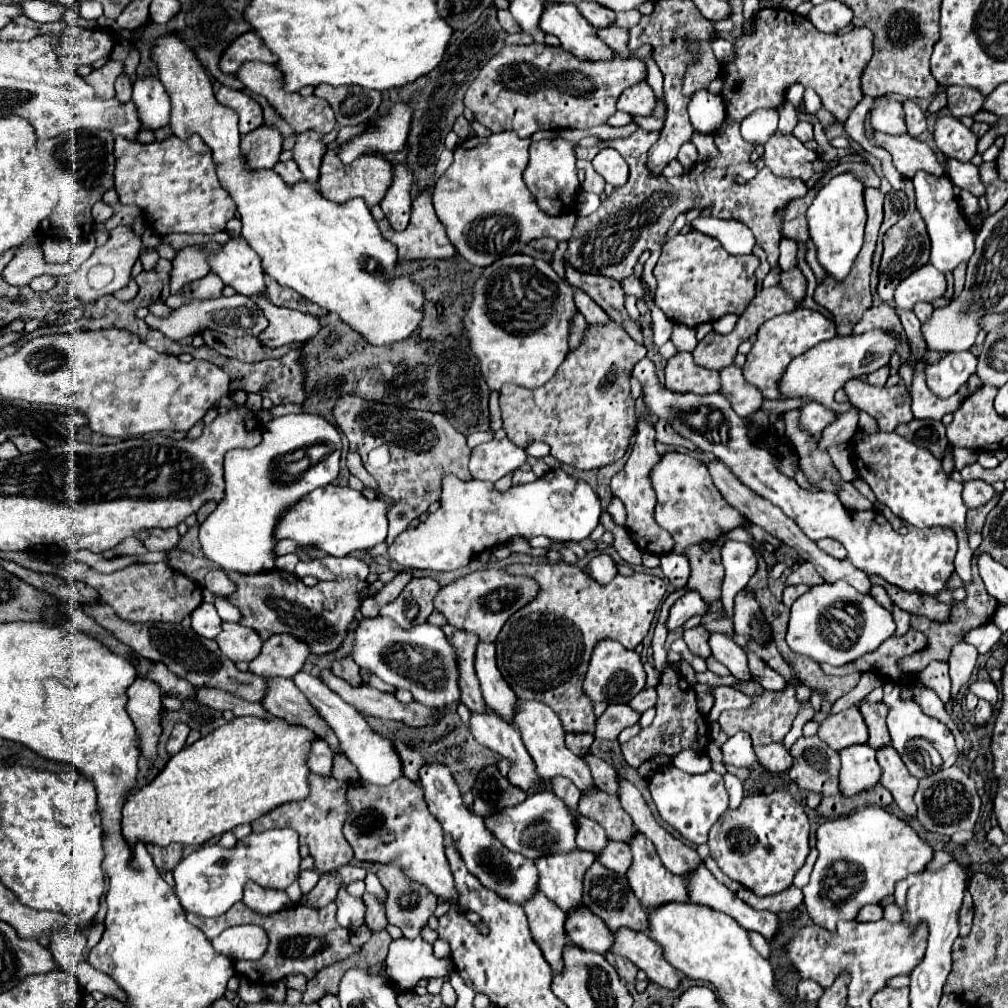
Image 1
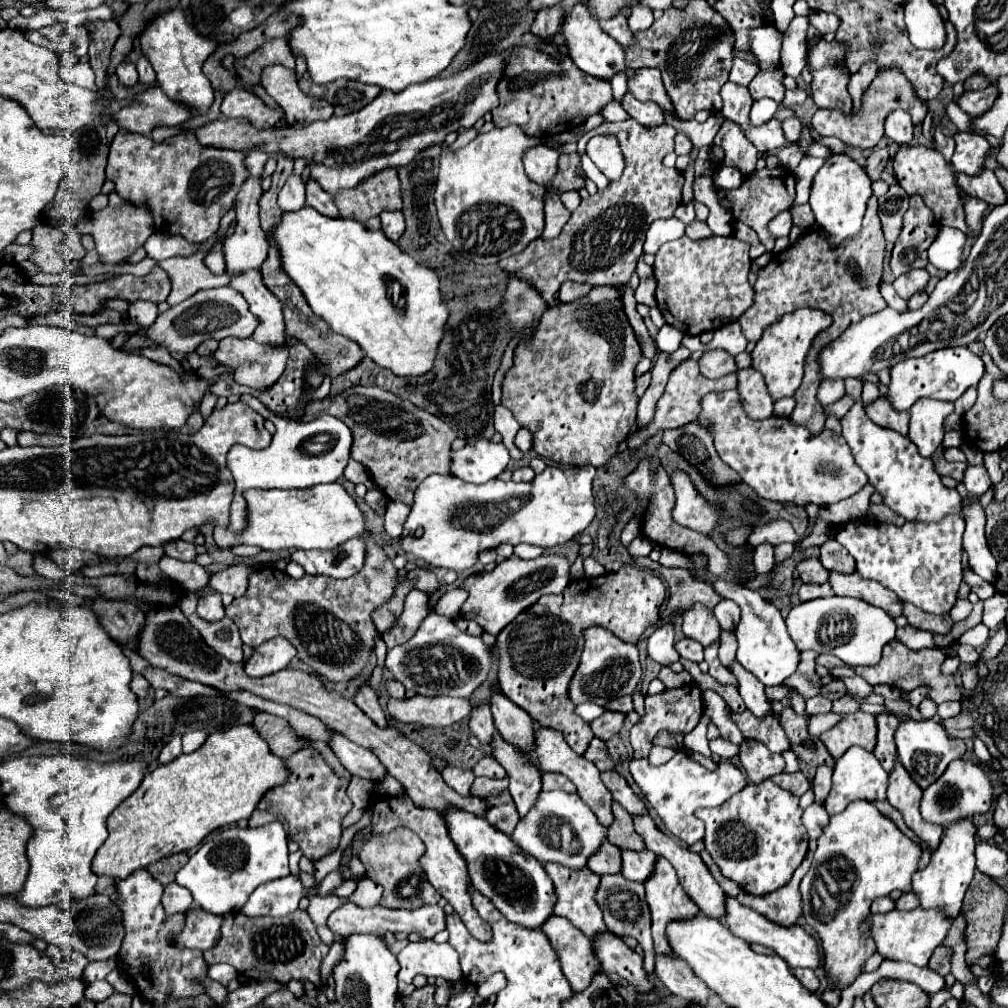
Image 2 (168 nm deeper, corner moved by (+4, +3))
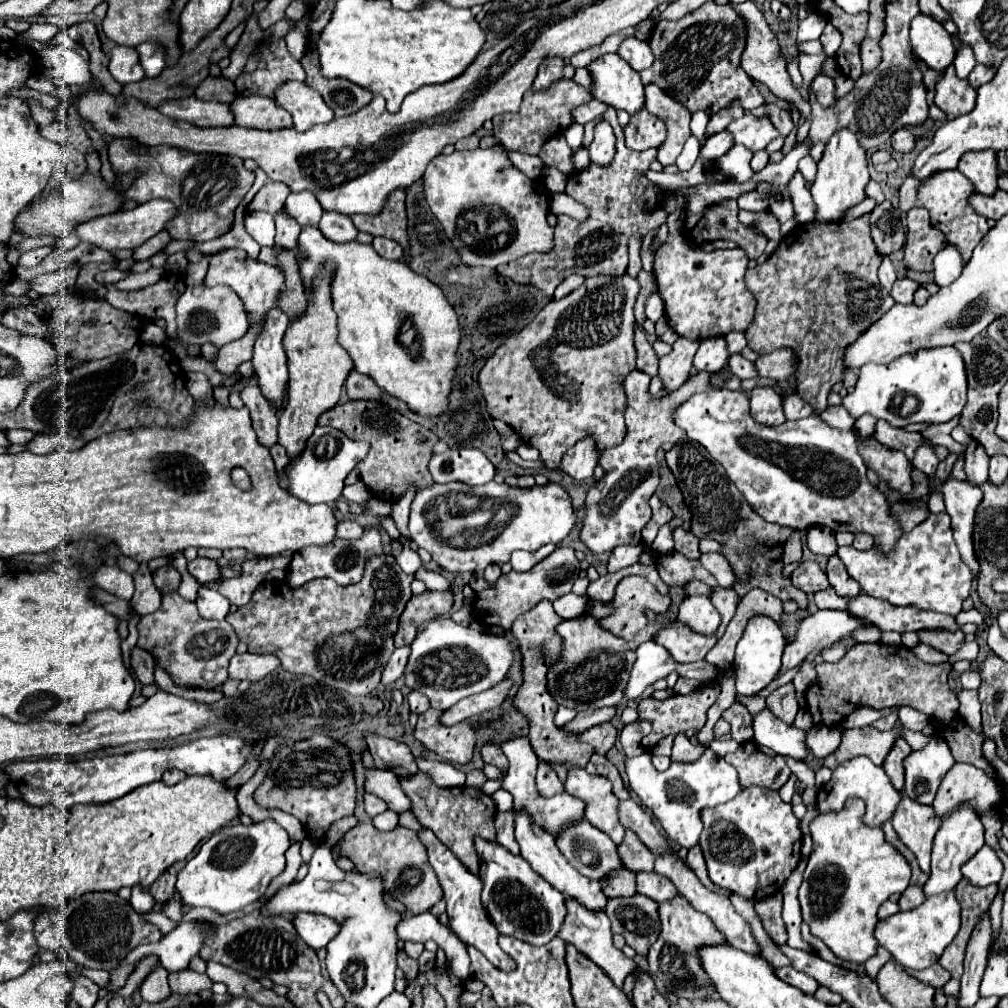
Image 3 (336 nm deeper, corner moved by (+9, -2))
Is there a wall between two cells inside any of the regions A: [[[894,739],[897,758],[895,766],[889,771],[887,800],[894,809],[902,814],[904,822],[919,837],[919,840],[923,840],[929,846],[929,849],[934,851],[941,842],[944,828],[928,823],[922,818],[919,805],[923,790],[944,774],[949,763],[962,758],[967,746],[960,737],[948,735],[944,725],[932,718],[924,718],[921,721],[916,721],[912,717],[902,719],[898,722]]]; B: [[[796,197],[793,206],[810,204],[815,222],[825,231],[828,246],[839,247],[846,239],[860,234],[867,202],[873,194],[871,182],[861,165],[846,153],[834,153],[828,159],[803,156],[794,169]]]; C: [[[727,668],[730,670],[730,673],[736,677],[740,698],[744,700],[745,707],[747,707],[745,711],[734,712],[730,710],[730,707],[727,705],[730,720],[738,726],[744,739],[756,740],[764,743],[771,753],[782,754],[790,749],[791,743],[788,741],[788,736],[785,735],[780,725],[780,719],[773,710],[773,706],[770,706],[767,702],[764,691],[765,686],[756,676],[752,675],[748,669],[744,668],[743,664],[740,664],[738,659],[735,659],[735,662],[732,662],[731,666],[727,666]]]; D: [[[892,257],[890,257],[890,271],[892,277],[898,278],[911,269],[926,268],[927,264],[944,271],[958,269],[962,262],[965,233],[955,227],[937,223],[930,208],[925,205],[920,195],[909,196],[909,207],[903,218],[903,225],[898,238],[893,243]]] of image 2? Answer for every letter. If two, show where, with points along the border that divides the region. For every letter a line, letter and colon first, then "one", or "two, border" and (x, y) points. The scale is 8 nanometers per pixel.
A: two, border (896, 758), (900, 761), (900, 764), (911, 779), (922, 790)
B: two, border (826, 159), (814, 174), (808, 196), (809, 201)
C: two, border (747, 707), (757, 717), (762, 717), (772, 710)
D: two, border (939, 224), (933, 241), (926, 251), (929, 263)

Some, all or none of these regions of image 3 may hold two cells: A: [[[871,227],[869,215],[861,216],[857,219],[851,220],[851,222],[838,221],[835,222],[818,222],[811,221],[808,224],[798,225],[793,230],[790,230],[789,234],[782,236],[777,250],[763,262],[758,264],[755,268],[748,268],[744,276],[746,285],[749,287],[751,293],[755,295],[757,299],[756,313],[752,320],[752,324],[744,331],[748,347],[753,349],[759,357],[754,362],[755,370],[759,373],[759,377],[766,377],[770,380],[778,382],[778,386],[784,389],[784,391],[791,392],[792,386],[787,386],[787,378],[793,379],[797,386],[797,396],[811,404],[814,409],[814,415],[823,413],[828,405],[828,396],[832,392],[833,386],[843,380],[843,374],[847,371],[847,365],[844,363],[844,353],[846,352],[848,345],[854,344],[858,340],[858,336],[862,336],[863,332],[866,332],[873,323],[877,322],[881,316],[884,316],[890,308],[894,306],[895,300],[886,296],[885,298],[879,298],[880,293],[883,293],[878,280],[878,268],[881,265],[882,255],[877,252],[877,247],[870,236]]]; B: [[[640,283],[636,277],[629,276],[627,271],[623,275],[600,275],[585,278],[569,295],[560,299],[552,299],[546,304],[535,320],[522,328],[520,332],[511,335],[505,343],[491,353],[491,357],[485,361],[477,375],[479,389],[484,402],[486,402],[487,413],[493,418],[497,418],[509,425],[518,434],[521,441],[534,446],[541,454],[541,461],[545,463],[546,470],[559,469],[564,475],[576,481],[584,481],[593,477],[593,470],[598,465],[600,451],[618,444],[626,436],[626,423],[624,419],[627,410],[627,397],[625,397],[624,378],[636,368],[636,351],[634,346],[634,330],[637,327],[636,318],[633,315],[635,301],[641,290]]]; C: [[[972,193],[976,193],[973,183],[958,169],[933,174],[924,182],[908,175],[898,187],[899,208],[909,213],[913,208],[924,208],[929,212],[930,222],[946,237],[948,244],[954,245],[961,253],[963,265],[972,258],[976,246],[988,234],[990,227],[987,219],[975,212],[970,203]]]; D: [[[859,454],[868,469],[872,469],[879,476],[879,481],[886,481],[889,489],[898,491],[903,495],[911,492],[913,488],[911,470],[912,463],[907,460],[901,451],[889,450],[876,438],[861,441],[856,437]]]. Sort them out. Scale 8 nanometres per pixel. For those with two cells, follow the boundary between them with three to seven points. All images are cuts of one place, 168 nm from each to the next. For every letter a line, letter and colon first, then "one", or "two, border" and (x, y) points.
A: two, border (759, 355), (775, 349), (788, 347), (793, 352), (794, 377)
B: two, border (599, 451), (596, 442), (591, 436), (582, 437), (562, 456), (558, 464), (559, 468)
C: one
D: one

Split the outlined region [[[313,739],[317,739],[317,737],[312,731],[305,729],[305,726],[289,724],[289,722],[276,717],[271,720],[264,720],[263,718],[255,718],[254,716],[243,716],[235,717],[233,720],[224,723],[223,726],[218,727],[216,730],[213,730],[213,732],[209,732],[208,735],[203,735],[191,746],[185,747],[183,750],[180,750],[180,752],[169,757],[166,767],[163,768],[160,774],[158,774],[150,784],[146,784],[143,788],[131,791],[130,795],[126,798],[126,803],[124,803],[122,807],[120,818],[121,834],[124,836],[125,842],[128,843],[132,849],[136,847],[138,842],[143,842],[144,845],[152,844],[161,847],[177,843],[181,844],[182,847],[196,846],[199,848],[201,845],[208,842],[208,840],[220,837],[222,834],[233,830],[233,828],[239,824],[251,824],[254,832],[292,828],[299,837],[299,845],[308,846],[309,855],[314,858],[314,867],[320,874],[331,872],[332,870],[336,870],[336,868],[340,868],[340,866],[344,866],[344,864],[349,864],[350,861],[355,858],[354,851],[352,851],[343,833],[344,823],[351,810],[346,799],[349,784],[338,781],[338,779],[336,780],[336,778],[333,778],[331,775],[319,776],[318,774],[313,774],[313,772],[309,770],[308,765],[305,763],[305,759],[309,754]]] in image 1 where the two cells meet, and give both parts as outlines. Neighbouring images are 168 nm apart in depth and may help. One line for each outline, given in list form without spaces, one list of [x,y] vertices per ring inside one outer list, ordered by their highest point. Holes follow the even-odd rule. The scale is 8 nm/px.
[[[243,716],[235,717],[233,720],[224,723],[223,726],[218,727],[216,730],[213,730],[213,732],[209,732],[208,735],[203,735],[191,746],[185,747],[183,750],[180,750],[180,752],[169,757],[166,767],[163,768],[160,774],[158,774],[150,784],[131,791],[130,795],[126,798],[126,803],[124,803],[122,807],[120,818],[121,834],[124,836],[125,842],[128,843],[132,849],[136,847],[138,842],[143,842],[144,845],[152,844],[161,847],[177,843],[181,844],[182,847],[196,846],[199,848],[208,842],[208,840],[220,837],[222,834],[233,830],[233,828],[239,824],[243,825],[255,822],[255,820],[260,818],[260,815],[268,813],[269,810],[276,808],[276,806],[306,798],[309,793],[307,777],[310,770],[305,763],[305,759],[309,754],[313,739],[317,739],[317,737],[312,731],[305,729],[305,726],[289,724],[289,722],[276,717],[271,720],[264,720],[263,718],[255,718],[254,716]]]
[[[308,774],[308,796],[299,801],[286,802],[276,806],[268,813],[251,823],[254,832],[264,832],[270,829],[292,828],[299,837],[299,845],[308,846],[309,855],[314,858],[314,867],[320,874],[331,872],[349,864],[354,857],[354,851],[344,837],[343,826],[350,812],[346,795],[349,784],[338,781],[333,776]]]

